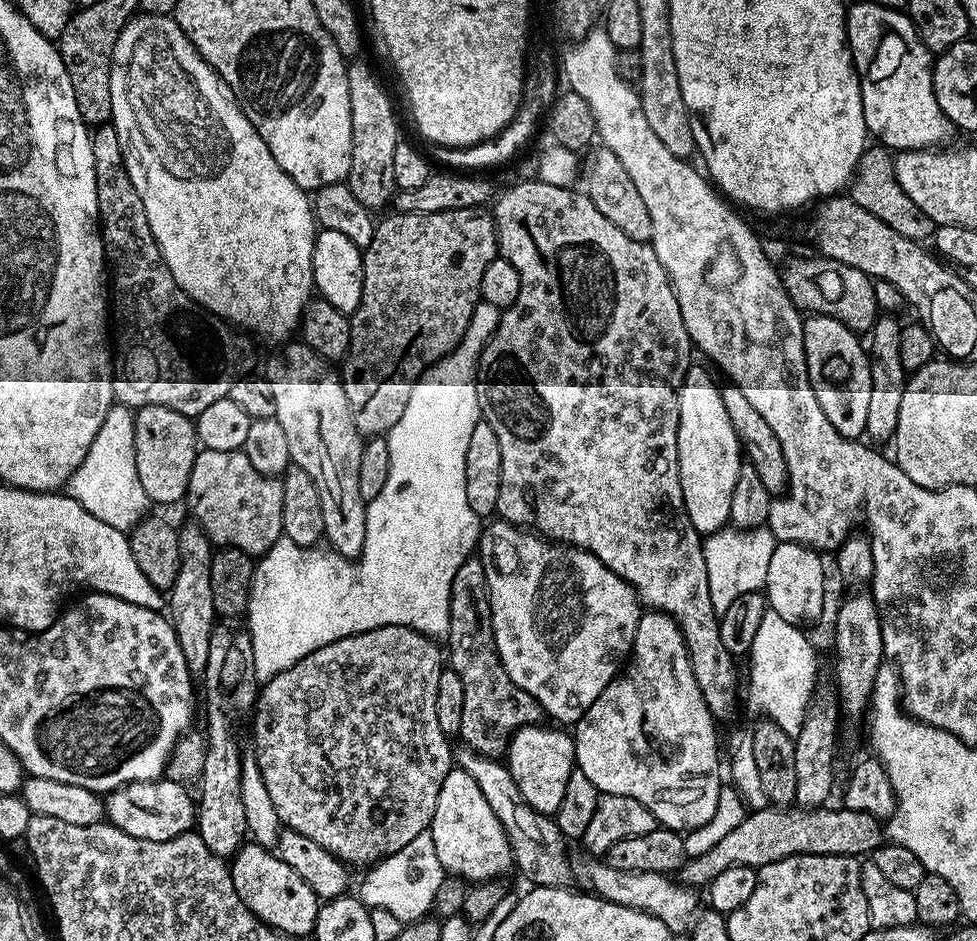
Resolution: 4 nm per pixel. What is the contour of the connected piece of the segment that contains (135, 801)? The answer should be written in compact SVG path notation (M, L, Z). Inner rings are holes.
M171 778L130 782L115 788L103 797L107 823L130 834L130 838L142 838L150 842L166 842L193 831L198 815L198 804L187 792L183 783Z

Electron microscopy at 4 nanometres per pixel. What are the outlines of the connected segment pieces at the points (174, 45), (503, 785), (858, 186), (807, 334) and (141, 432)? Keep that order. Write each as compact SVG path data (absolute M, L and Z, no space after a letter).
M140 14L129 19L120 31L112 55L110 102L112 103L110 123L115 128L118 142L122 146L126 174L130 174L130 182L134 182L134 190L138 190L142 198L142 206L146 206L146 218L150 222L150 230L158 242L160 253L170 274L174 274L174 282L178 282L180 289L190 299L195 300L203 311L205 308L206 311L213 312L214 315L220 316L216 318L251 334L257 341L269 340L277 346L283 345L291 337L288 335L299 329L304 308L314 296L312 255L318 225L315 216L312 215L309 193L298 187L294 178L290 178L290 174L286 174L286 170L282 170L282 166L274 162L274 154L270 154L266 142L262 142L258 130L254 130L250 118L246 118L232 91L220 79L218 73L200 57L192 40L186 38L186 34L176 25L171 15Z
M460 746L455 749L454 764L470 774L474 782L478 782L478 790L482 790L482 794L486 794L486 802L490 802L490 810L498 814L498 822L502 822L512 847L515 871L520 871L532 886L559 888L567 885L573 879L570 855L568 856L569 845L553 817L543 816L520 797L520 791L507 763L491 756L479 756L473 748Z
M883 146L872 147L865 147L856 164L856 173L850 181L852 200L858 202L862 210L870 210L874 218L882 218L882 222L886 222L890 230L898 230L902 238L910 238L917 242L931 241L938 226L930 218L926 218L926 214L922 214L922 210L918 210L914 202L910 202L906 190L898 186L898 178L894 174L893 153Z
M809 315L804 320L804 349L808 359L808 380L812 384L818 402L822 404L822 414L834 422L834 430L838 434L849 438L860 438L865 435L866 413L870 406L870 362L865 345L860 345L861 337L857 333L848 331L845 324L841 324L829 316Z
M142 406L134 412L134 458L138 466L138 482L146 490L149 501L156 504L176 504L188 495L190 470L198 451L196 425L193 417L178 414L170 406Z

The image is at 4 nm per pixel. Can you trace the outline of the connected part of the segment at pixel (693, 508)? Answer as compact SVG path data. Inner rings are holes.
M689 367L678 393L680 398L680 421L678 422L678 466L682 482L682 498L688 507L690 522L697 532L709 534L719 531L730 521L730 498L734 498L734 482L738 482L738 474L742 463L740 439L734 434L734 426L730 426L730 414L726 414L726 406L722 402L722 394L718 384L704 368Z

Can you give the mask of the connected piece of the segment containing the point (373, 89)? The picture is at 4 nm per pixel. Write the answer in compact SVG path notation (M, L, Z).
M352 62L348 64L348 85L350 86L350 126L352 127L352 153L350 154L350 174L346 181L348 189L354 194L354 198L358 198L358 202L362 202L362 206L366 206L369 210L377 210L376 208L384 208L393 203L394 197L398 191L396 183L394 182L394 146L402 143L402 136L400 136L400 128L396 125L396 112L392 109L392 100L388 97L386 89L380 85L378 77L372 73L372 68L368 64L356 64L360 62Z

